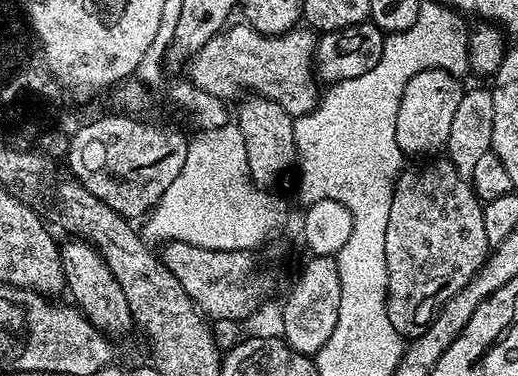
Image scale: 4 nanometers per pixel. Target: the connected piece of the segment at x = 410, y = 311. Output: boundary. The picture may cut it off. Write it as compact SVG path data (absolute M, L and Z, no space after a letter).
M434 160L425 161L428 162L425 166L416 166L413 170L401 170L393 188L390 221L386 224L388 315L390 324L394 324L398 333L408 340L432 325L440 309L478 273L490 253L486 227L482 225L484 207L471 181L460 175L449 160L430 161Z

